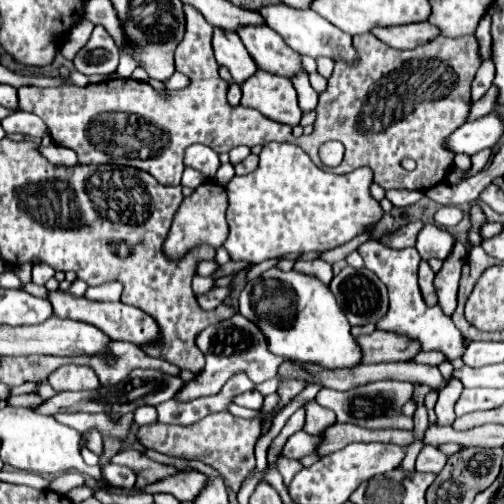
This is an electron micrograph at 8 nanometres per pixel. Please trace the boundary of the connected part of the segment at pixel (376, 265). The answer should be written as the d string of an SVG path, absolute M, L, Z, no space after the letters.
M368 240L358 248L358 252L362 254L364 264L388 288L390 308L388 308L388 316L384 316L384 320L380 320L378 328L400 332L400 334L406 332L412 340L418 340L422 344L422 350L432 350L432 348L442 350L448 356L448 360L462 358L462 354L466 352L466 344L464 344L464 338L460 336L460 330L452 324L450 316L440 312L440 306L426 306L426 302L422 300L422 294L420 294L420 288L418 288L420 254L416 252L416 248L394 250L394 248L382 246L376 240Z

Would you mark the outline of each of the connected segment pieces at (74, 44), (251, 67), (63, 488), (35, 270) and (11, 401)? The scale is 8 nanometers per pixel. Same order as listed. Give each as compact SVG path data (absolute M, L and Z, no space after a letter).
M80 20L80 24L76 24L76 28L72 28L72 32L68 32L68 40L64 40L64 48L60 48L62 56L66 60L74 60L76 54L86 46L86 42L90 40L94 24L88 20Z
M216 28L214 38L212 38L212 46L214 46L214 54L216 54L218 64L224 64L230 70L236 84L246 82L248 78L252 78L258 72L256 62L248 54L248 50L242 44L238 34L220 32Z
M62 474L62 476L58 476L58 478L54 478L52 482L50 482L50 490L52 492L60 492L60 494L66 494L72 486L80 486L80 484L84 484L84 478L80 478L80 474Z
M34 264L32 266L32 282L34 284L40 284L40 286L44 286L46 284L46 280L48 280L48 274L54 274L54 270L52 268L48 268L48 264Z
M10 396L6 400L8 406L32 406L32 404L40 404L40 398L38 396Z

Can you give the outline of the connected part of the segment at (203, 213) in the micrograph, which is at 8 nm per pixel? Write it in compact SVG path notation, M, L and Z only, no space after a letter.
M206 180L202 182L192 196L186 196L180 204L180 208L174 214L172 228L162 244L162 252L170 260L178 260L190 250L208 244L212 248L220 248L228 236L228 224L226 224L226 192L224 186L220 186L216 180Z

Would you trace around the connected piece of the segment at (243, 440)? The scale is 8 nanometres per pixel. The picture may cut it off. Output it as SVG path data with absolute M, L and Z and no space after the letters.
M270 394L264 398L264 408L260 415L254 419L236 418L230 412L216 412L192 426L168 426L168 424L154 424L154 426L144 426L138 432L140 442L146 448L158 450L168 456L178 456L178 458L190 458L190 460L200 460L208 466L212 466L226 482L226 486L232 492L238 492L244 476L254 468L254 444L261 436L261 421L266 412L274 410L280 402L278 394Z

